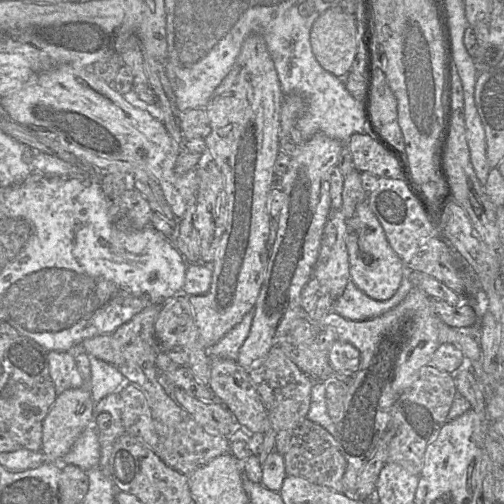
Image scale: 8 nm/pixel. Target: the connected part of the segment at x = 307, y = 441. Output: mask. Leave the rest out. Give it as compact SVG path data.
M307 417L299 421L292 430L288 450L283 456L287 476L300 476L336 492L345 492L343 476L346 460L338 449L335 437L321 425Z

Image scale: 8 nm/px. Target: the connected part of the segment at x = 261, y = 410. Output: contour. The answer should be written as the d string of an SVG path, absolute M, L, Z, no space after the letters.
M212 359L210 369L210 388L218 402L226 406L239 426L250 433L265 434L271 427L266 408L253 384L249 373L236 360Z

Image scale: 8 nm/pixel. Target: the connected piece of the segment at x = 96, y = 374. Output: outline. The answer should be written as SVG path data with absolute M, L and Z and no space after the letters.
M89 355L91 378L89 390L94 403L118 391L124 384L124 376L119 369L95 356Z

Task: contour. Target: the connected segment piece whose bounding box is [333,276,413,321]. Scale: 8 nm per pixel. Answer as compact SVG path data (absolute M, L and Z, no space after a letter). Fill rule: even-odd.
M403 277L395 295L387 301L377 301L364 294L352 280L343 294L334 301L333 311L352 321L365 321L380 316L399 305L410 293L413 285Z

